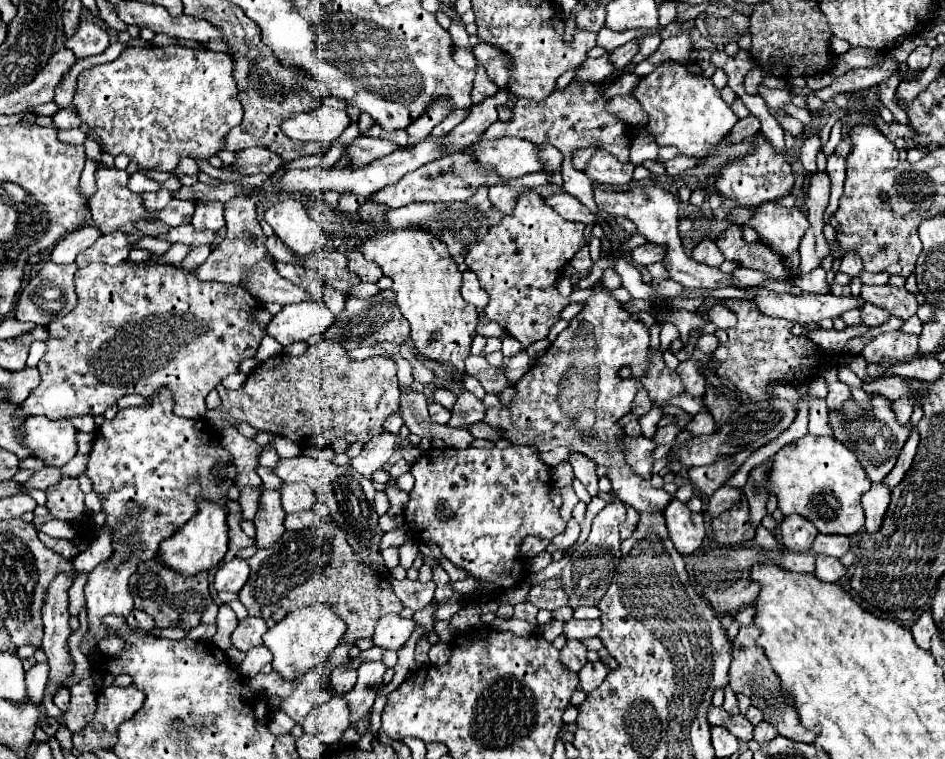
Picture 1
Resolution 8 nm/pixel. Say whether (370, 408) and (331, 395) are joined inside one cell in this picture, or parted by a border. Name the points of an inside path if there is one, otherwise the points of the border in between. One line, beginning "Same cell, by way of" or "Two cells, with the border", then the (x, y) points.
Same cell, by way of (341, 391)

